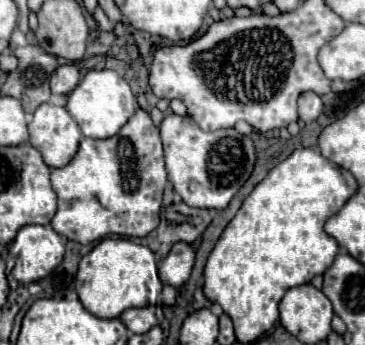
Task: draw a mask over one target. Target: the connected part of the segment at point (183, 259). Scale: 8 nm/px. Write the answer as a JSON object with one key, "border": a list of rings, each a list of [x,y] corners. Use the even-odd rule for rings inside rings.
{"border":[[[178,241],[172,245],[166,259],[160,263],[160,279],[162,283],[168,283],[172,287],[180,287],[192,273],[194,265],[194,249],[192,245]]]}

